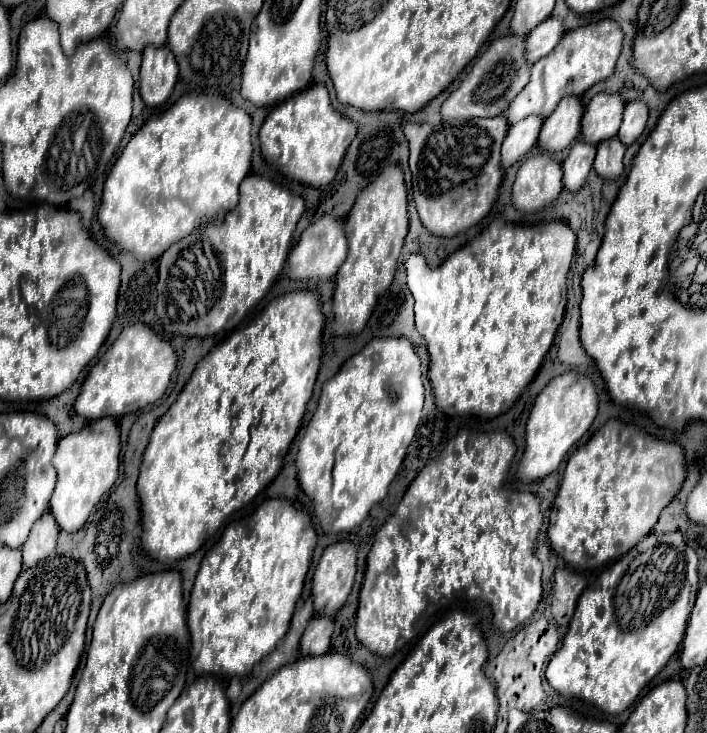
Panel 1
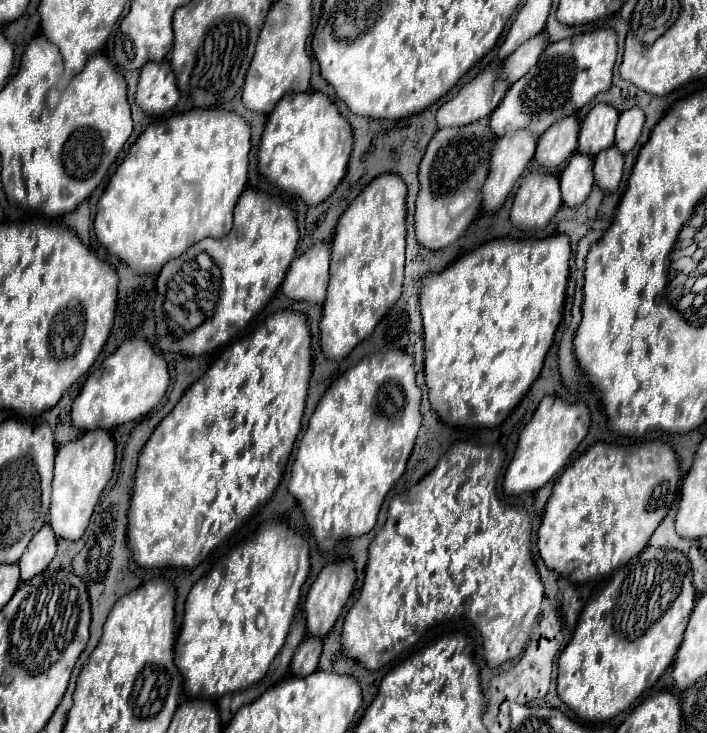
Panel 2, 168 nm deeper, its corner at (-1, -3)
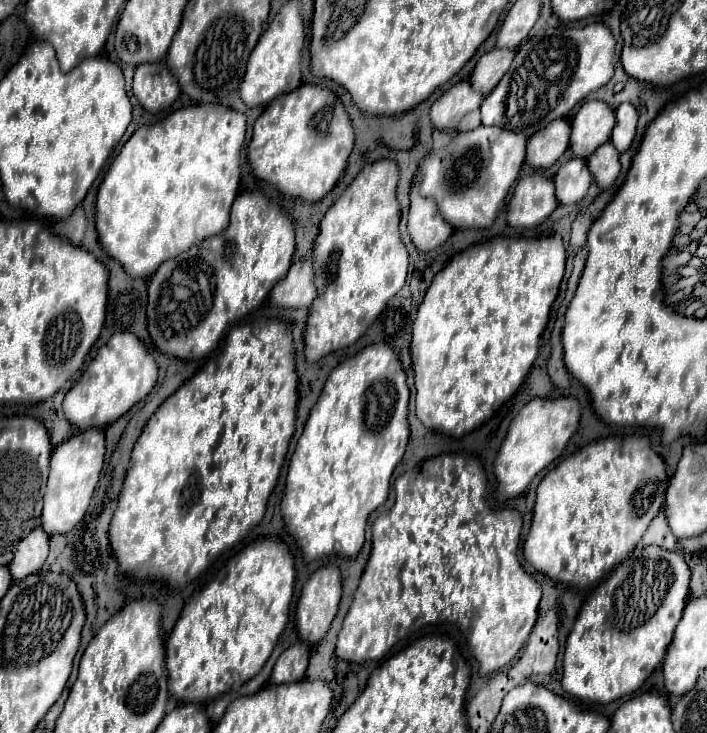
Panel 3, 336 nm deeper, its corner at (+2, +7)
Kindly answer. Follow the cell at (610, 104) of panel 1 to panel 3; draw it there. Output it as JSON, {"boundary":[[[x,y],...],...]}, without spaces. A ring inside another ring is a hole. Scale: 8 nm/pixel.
{"boundary":[[[587,100],[571,122],[571,150],[575,156],[589,158],[593,150],[609,142],[615,126],[615,112],[601,100]]]}

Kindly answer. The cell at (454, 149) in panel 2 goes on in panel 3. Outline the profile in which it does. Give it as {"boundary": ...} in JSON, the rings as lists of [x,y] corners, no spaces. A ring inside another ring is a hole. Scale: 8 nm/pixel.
{"boundary":[[[417,190],[411,192],[407,230],[419,252],[431,252],[439,248],[453,232],[453,228],[437,212],[433,198],[421,198]]]}

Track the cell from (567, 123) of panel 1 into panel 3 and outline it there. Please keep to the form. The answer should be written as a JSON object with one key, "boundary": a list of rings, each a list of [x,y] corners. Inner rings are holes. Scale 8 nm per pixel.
{"boundary":[[[553,120],[547,128],[533,134],[527,142],[527,158],[525,162],[533,168],[549,168],[553,166],[569,146],[571,126],[567,120]]]}

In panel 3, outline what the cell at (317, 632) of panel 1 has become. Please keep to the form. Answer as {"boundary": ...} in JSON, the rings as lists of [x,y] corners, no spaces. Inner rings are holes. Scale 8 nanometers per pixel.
{"boundary":[[[297,642],[297,644],[289,646],[275,662],[271,678],[269,678],[269,686],[291,684],[291,682],[303,680],[307,662],[309,662],[309,654],[311,654],[311,648],[305,642]]]}

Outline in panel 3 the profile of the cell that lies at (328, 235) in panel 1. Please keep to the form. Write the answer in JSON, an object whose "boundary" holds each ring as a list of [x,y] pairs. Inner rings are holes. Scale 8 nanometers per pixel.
{"boundary":[[[305,256],[301,262],[293,262],[289,274],[277,282],[269,294],[269,302],[279,308],[309,308],[317,296],[313,284],[313,258]]]}

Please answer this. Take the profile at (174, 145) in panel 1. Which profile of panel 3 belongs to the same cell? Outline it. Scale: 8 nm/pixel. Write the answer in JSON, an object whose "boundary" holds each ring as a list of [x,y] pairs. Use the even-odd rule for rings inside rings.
{"boundary":[[[195,104],[179,108],[165,120],[141,126],[109,166],[99,192],[95,228],[103,250],[133,278],[151,278],[161,262],[189,250],[189,246],[221,234],[229,224],[229,210],[239,190],[241,146],[245,140],[245,114],[221,104]]]}

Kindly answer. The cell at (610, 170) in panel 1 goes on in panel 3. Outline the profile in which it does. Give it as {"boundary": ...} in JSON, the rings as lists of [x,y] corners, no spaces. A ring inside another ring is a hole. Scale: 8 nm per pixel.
{"boundary":[[[607,142],[601,148],[597,148],[587,162],[589,162],[589,172],[593,174],[599,188],[601,190],[611,188],[615,178],[619,176],[619,170],[621,170],[619,152],[613,148],[613,144]]]}

